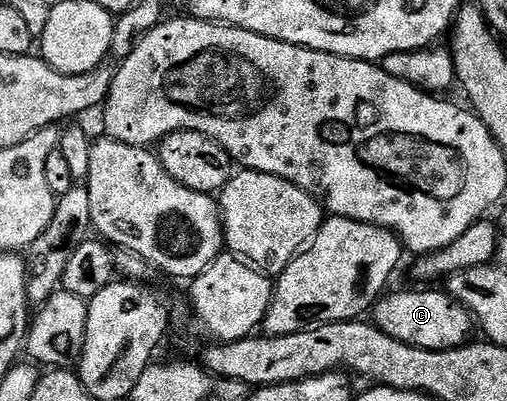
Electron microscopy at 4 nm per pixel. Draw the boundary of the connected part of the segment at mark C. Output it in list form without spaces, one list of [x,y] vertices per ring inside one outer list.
[[[445,290],[398,291],[395,295],[389,295],[379,298],[372,308],[373,322],[388,337],[404,341],[404,345],[433,351],[456,349],[471,342],[473,335],[470,334],[476,331],[474,316]]]

